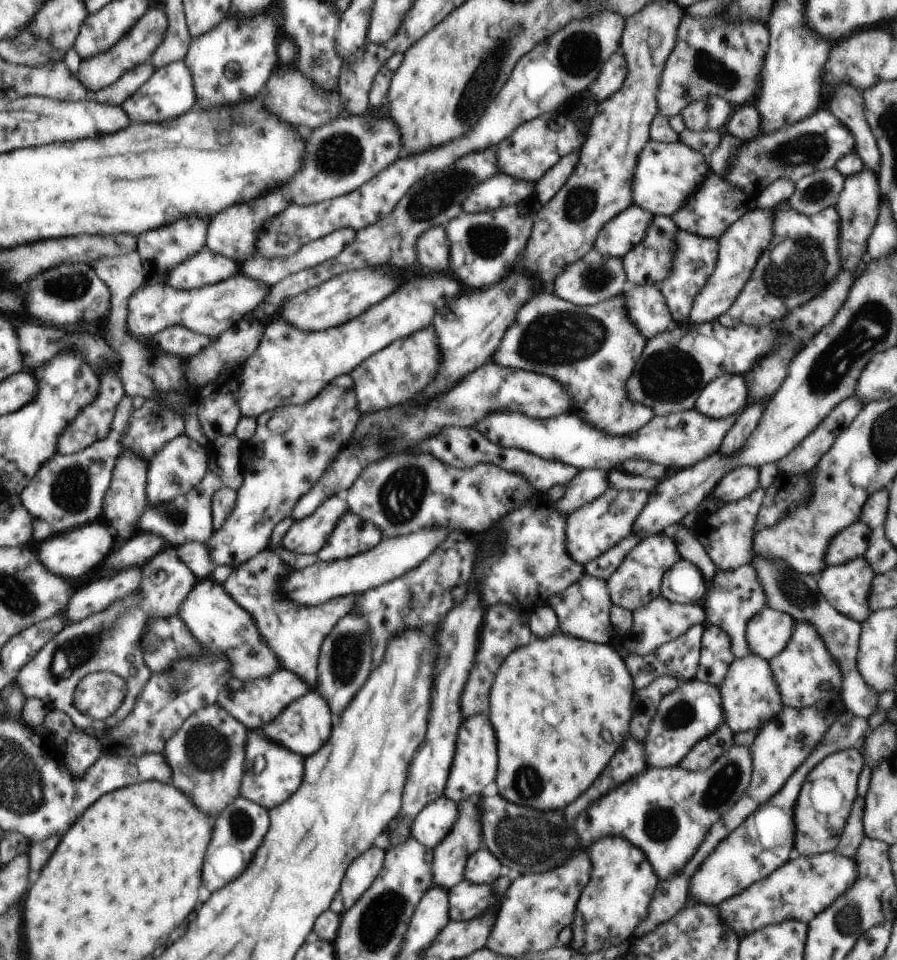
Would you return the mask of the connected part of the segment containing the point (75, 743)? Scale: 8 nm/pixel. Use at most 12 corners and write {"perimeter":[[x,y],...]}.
{"perimeter":[[75,727],[65,740],[65,766],[78,780],[101,758],[102,745]]}

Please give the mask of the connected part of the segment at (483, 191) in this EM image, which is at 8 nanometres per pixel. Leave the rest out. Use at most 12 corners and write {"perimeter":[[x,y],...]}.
{"perimeter":[[506,174],[482,180],[463,212],[486,212],[535,195],[535,184]]}

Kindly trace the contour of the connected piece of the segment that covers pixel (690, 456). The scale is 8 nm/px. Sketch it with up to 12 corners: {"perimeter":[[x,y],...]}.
{"perimeter":[[492,414],[476,428],[578,471],[648,460],[680,470],[720,451],[738,414],[655,416],[608,436],[574,414]]}

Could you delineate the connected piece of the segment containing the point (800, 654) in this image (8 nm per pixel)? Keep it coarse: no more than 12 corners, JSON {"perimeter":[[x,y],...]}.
{"perimeter":[[797,621],[769,660],[784,707],[840,696],[817,629]]}

